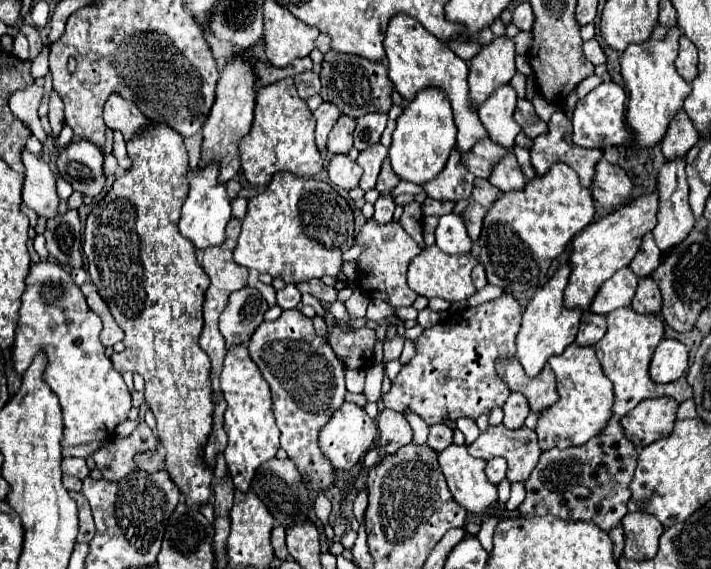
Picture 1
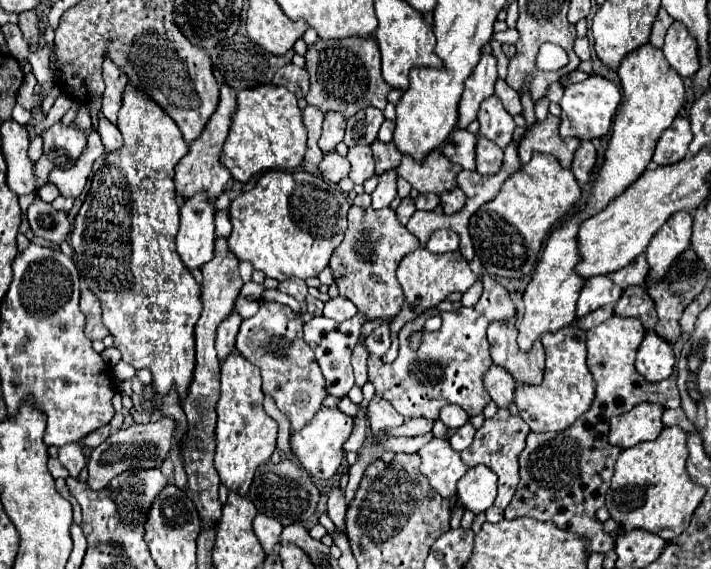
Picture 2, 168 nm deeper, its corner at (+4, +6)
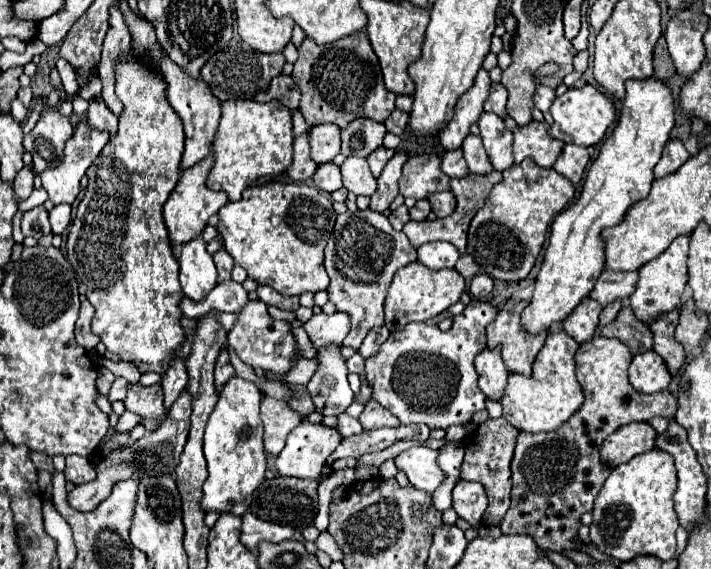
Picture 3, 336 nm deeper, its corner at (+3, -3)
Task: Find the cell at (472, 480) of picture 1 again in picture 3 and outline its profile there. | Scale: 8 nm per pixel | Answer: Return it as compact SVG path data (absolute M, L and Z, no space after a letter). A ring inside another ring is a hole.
M418 446L406 452L400 452L394 458L394 464L398 470L402 470L408 476L408 482L414 488L420 488L432 494L444 480L444 472L438 468L436 458L438 458L438 450Z

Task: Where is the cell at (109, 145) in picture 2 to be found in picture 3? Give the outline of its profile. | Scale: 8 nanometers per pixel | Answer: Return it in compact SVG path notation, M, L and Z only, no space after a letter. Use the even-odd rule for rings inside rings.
M90 100L88 112L86 112L88 122L98 128L98 130L108 130L110 136L116 132L118 126L118 116L114 116L110 112L110 108L106 108L106 104L102 100Z

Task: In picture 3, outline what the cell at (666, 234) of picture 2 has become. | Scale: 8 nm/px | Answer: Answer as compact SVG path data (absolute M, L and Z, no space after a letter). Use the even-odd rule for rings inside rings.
M678 236L658 258L646 262L638 270L636 290L628 298L628 302L630 302L638 320L642 320L644 324L650 326L660 314L670 312L670 310L680 306L682 294L684 294L684 288L686 288L686 282L688 282L686 260L688 260L688 236Z

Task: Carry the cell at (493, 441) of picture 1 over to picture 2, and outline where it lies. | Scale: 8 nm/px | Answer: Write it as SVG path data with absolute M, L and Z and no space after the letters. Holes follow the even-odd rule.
M499 409L493 419L485 419L483 427L477 429L473 443L465 451L461 451L461 459L469 467L485 463L487 467L491 467L497 473L497 477L499 477L499 493L497 493L495 505L499 509L505 509L509 505L509 501L511 501L511 497L515 493L515 487L519 483L519 455L525 449L525 439L527 439L529 433L531 433L531 429L521 417L511 415L507 409Z

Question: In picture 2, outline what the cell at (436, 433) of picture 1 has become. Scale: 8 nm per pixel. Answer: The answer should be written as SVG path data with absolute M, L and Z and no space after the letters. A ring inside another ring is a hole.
M409 419L405 421L401 427L389 431L389 435L409 435L409 437L415 437L415 435L425 435L425 433L431 433L433 429L433 423L431 419Z

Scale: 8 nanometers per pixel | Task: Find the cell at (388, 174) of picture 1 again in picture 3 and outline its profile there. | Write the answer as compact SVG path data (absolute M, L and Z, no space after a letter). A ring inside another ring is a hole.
M378 148L378 150L374 150L366 160L368 160L368 164L370 164L370 170L372 170L372 174L378 178L380 176L380 172L382 172L382 168L386 166L386 162L390 160L394 156L394 150L390 150L390 148Z

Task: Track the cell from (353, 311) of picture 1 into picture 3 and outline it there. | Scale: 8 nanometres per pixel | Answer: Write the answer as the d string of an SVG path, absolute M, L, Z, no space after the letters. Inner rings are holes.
M334 312L330 316L314 314L306 324L302 324L302 328L310 336L316 350L328 348L328 344L342 346L342 340L350 330L350 316L344 312Z

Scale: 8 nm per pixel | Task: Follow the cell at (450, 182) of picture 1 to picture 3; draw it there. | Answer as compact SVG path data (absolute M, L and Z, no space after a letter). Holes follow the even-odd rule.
M434 152L410 156L402 166L398 184L402 196L412 196L416 200L422 200L432 192L450 190L450 178L440 170L440 158Z

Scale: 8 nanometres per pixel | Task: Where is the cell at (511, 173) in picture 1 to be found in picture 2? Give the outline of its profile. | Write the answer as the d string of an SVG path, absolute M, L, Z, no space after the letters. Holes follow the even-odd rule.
M479 137L477 139L477 171L481 175L495 175L503 163L503 149L493 141Z

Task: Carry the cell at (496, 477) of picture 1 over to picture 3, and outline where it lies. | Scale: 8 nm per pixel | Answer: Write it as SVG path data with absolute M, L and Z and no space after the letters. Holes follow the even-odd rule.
M460 480L454 486L452 508L460 518L470 522L472 526L480 526L486 506L488 506L488 498L486 498L486 492L482 490L482 484Z

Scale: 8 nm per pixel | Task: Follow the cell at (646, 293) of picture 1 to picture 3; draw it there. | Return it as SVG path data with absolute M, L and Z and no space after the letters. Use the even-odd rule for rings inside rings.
M622 306L616 320L600 330L600 336L622 340L632 354L652 350L652 332L644 322L636 320L630 306Z

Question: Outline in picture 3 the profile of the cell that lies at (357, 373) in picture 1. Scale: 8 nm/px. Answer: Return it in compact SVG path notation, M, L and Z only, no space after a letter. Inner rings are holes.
M330 346L318 352L320 368L308 382L308 394L314 400L316 412L322 416L340 416L354 400L354 392L348 384L348 370L338 346Z

